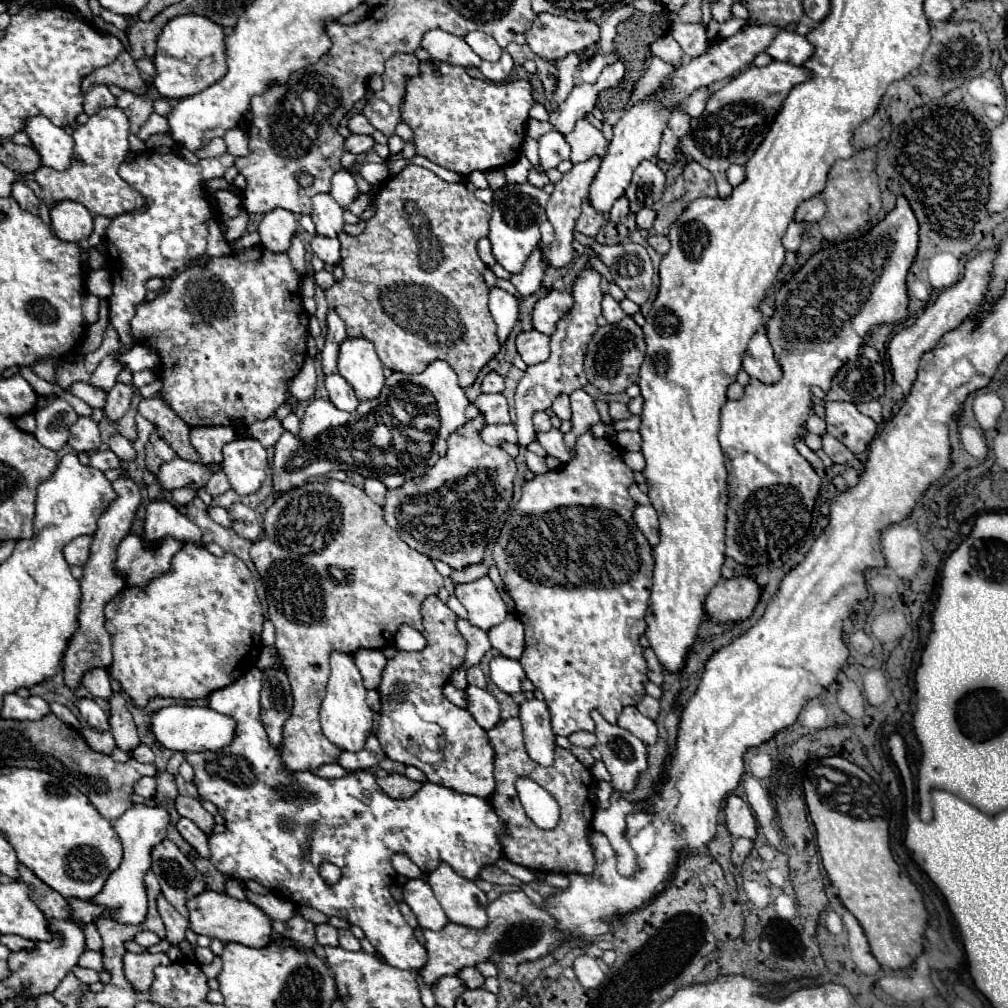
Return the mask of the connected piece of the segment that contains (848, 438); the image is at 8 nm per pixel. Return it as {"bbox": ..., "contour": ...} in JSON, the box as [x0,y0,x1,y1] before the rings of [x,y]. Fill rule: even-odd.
{"bbox":[824,402,876,454],"contour":[[[824,402],[826,434],[840,440],[850,452],[860,454],[876,434],[876,422],[856,410],[852,402]]]}

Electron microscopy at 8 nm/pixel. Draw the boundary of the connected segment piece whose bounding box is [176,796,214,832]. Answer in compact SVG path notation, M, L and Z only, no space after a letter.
M178 796L176 798L176 810L180 816L192 820L202 832L210 832L214 828L214 818L202 808L198 798L192 796Z

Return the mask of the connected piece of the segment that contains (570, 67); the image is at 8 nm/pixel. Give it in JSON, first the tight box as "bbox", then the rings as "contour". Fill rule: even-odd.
{"bbox":[546,52,582,112],"contour":[[[570,52],[564,58],[556,60],[556,70],[558,70],[558,90],[552,98],[552,102],[546,106],[548,112],[554,112],[558,104],[562,104],[568,94],[572,92],[572,86],[582,82],[580,74],[578,74],[578,62],[580,62],[580,54],[578,52]]]}

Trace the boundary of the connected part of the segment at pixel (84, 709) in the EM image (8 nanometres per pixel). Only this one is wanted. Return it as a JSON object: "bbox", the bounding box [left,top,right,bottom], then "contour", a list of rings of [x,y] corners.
{"bbox":[76,698,110,730],"contour":[[[80,698],[76,706],[80,710],[80,716],[88,722],[88,726],[96,730],[110,730],[108,716],[102,712],[102,708],[92,698]]]}

